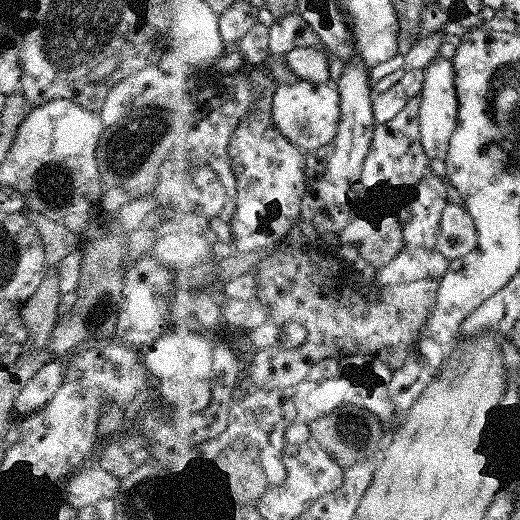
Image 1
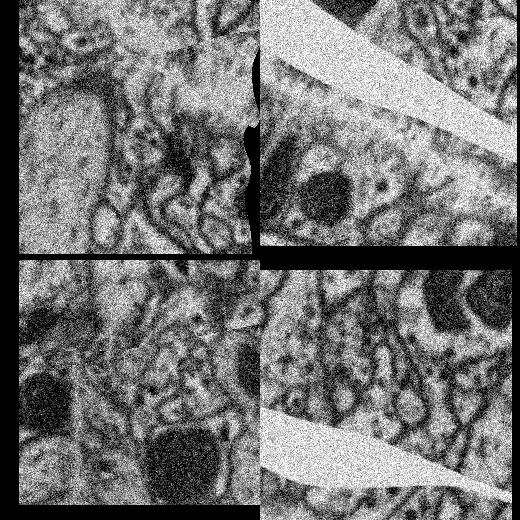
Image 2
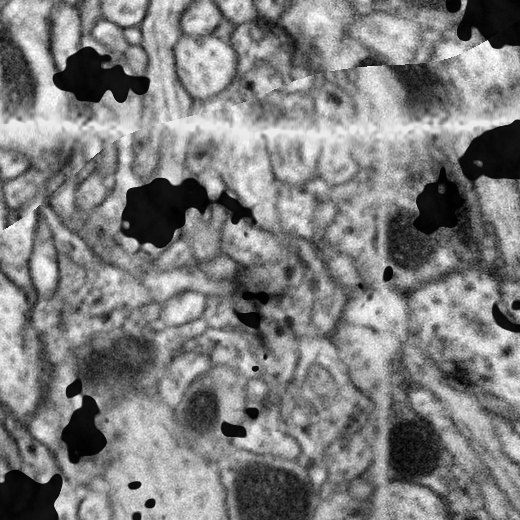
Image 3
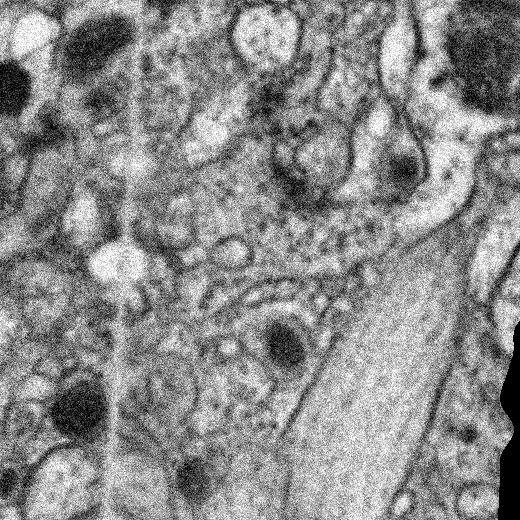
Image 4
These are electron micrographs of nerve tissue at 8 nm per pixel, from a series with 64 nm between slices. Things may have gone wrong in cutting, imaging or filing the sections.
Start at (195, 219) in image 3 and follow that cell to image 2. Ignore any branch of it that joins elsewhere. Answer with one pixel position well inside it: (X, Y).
(322, 418)

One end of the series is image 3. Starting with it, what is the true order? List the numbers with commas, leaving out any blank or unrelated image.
3, 2, 1, 4

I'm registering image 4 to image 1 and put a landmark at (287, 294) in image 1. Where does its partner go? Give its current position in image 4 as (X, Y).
(232, 212)

